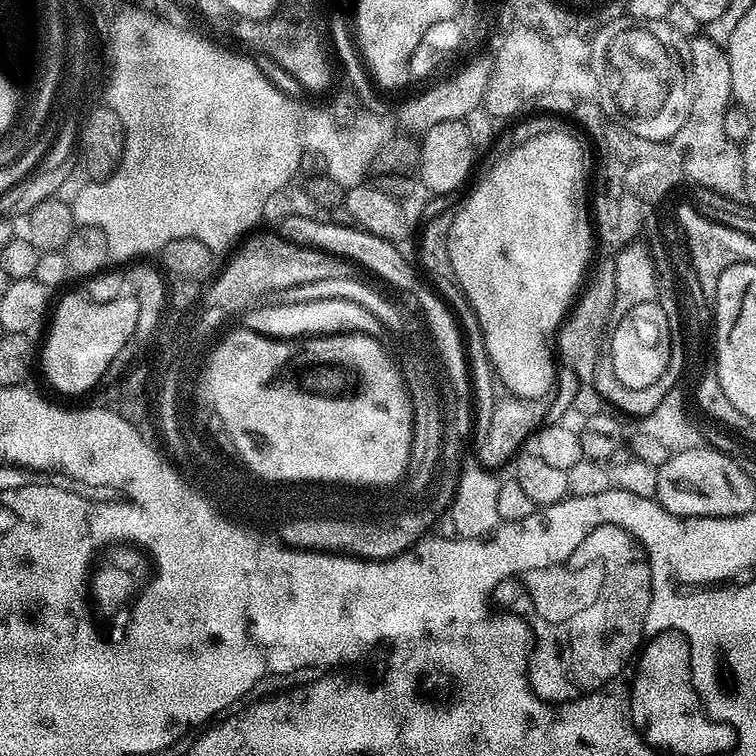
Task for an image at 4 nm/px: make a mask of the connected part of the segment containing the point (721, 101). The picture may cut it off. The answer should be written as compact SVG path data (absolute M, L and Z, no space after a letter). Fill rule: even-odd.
M699 34L689 39L686 44L686 59L690 65L690 83L692 85L692 105L686 122L682 122L682 130L674 134L670 141L673 151L680 159L681 168L693 185L708 187L720 195L739 197L744 191L744 154L741 145L735 144L726 135L726 110L733 107L732 79L730 78L730 62L727 51L721 45L711 40L708 35Z

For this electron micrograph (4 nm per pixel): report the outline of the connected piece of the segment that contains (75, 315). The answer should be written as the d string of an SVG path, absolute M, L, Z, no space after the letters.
M121 294L119 297L117 297L114 301L108 301L108 302L98 302L94 301L89 298L85 298L83 295L79 296L68 296L65 298L64 301L61 302L60 305L51 313L52 316L52 329L48 332L48 341L44 344L44 372L46 375L48 375L47 383L51 385L53 389L57 392L63 392L67 394L69 397L76 398L79 397L81 394L80 392L88 392L91 390L92 387L95 386L96 383L99 382L100 379L104 376L104 371L107 370L108 367L111 366L112 363L116 360L116 355L119 354L120 351L123 350L124 347L127 346L128 342L130 344L130 341L133 339L133 336L135 334L135 326L137 325L138 321L138 302L136 301L136 298L132 294Z

